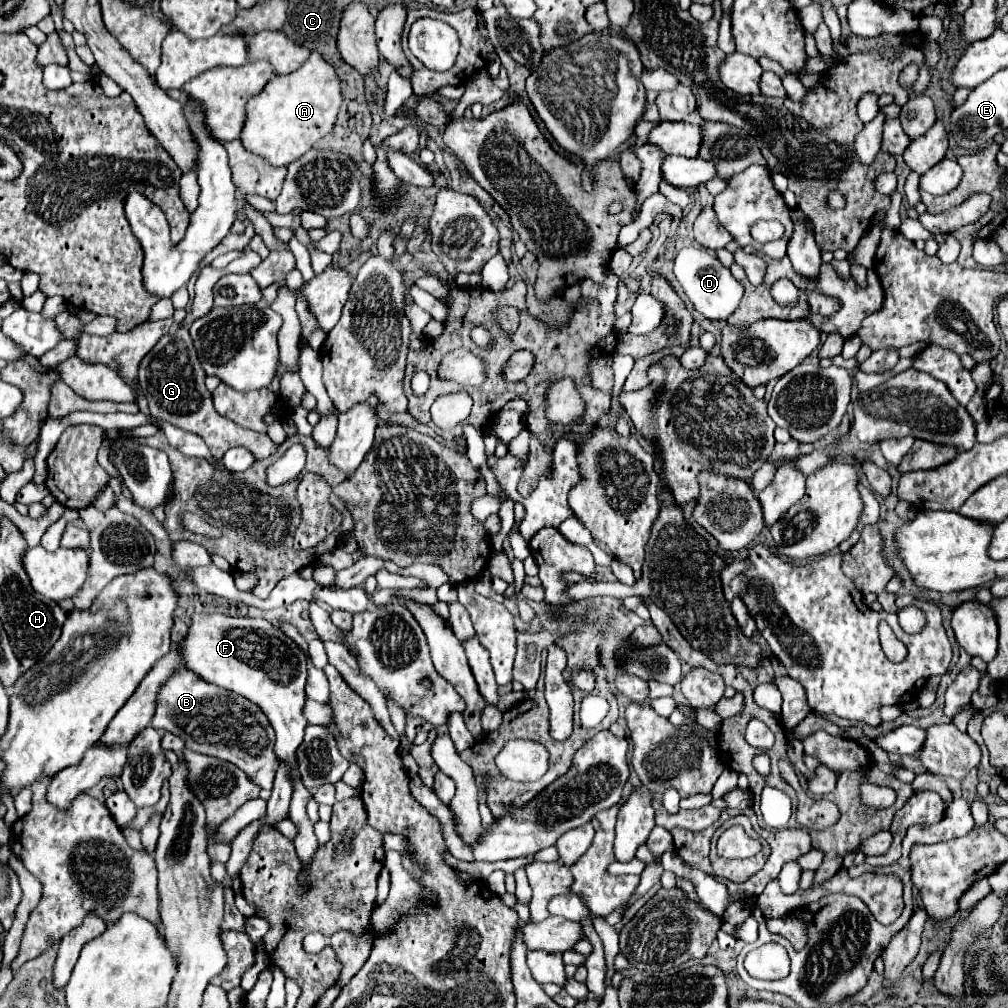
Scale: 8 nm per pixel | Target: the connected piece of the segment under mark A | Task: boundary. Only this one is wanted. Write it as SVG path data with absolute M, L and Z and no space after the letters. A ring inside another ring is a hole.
M312 51L308 61L288 75L274 75L266 87L246 105L246 123L240 133L242 145L272 165L290 165L310 151L322 137L332 133L342 105L342 81L334 67Z

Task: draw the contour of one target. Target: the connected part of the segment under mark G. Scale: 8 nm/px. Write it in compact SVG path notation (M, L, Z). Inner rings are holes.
M186 327L176 329L176 333L172 333L172 335L164 335L158 341L158 345L154 345L154 349L142 359L140 369L138 369L138 385L148 399L150 413L184 431L200 435L206 441L210 453L218 461L222 459L226 449L230 449L234 445L246 445L254 453L256 459L266 459L266 457L274 455L278 445L266 433L258 433L258 431L240 427L234 421L230 421L228 417L222 417L214 409L212 397L210 397L210 391L206 389L204 379L206 379L206 373L200 365L200 359L196 355L196 349L192 345L192 339L190 339Z

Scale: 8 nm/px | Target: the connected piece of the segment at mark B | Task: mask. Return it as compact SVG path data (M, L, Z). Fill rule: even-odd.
M178 669L178 673L166 681L158 695L152 727L178 735L186 747L196 753L238 765L256 785L272 789L278 769L278 759L274 757L274 729L254 703L218 685L202 681L194 671Z

